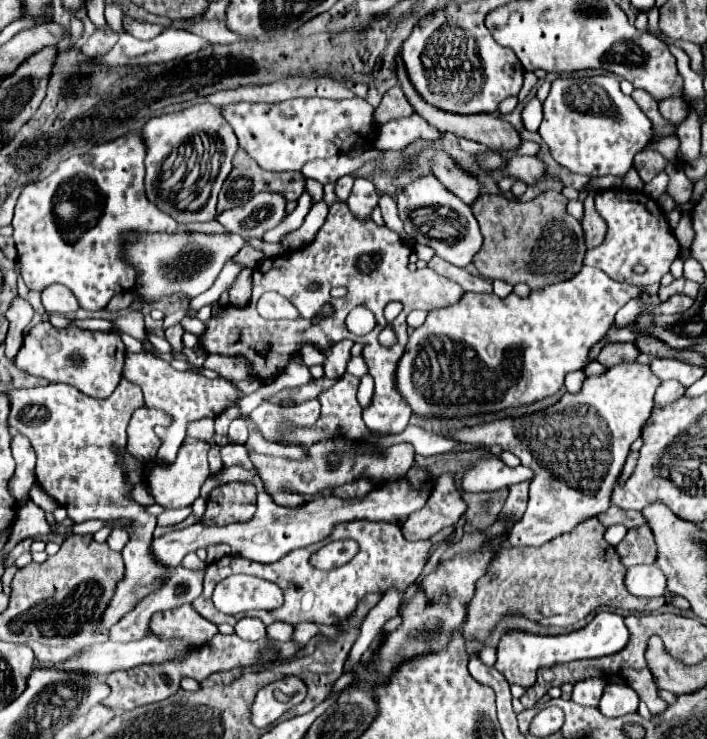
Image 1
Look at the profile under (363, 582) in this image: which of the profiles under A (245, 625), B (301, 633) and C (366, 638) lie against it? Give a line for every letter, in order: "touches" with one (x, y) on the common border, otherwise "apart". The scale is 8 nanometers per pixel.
A: touches (262, 621)
B: touches (307, 622)
C: touches (394, 589)

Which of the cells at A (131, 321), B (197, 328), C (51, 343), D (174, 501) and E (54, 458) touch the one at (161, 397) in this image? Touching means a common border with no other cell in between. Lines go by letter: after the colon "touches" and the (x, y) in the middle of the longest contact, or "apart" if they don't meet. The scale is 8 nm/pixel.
A: touches (152, 354)
B: apart
C: touches (123, 364)
D: touches (176, 454)
E: touches (136, 385)

